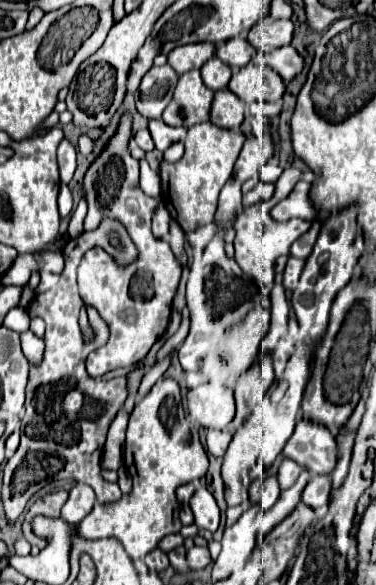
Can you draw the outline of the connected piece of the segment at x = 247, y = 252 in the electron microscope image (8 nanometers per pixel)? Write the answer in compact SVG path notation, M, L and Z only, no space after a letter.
M287 168L281 178L275 182L275 194L269 198L269 200L263 200L263 202L257 202L249 208L245 208L235 224L233 224L233 230L235 230L235 240L233 240L233 246L235 246L235 262L239 264L239 268L253 276L255 280L263 282L265 286L271 286L273 280L275 280L275 260L279 256L287 256L289 254L289 248L291 244L303 234L309 230L311 222L307 220L299 220L299 218L291 218L287 222L275 222L271 218L271 208L281 200L285 198L291 188L301 180L301 170L299 168Z

